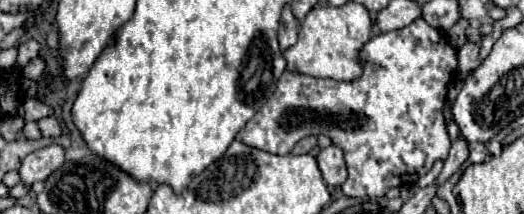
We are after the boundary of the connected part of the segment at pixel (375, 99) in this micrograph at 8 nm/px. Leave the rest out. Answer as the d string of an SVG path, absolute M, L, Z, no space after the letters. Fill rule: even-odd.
M417 18L401 30L373 36L359 52L359 62L363 74L351 82L313 78L285 70L273 96L237 134L237 140L271 154L289 154L293 146L309 134L329 136L345 156L347 180L341 184L341 190L349 198L381 198L391 186L417 182L417 178L431 170L435 160L445 160L449 154L449 134L441 108L451 76L457 72L457 50L451 48L445 34L431 28L423 18Z

